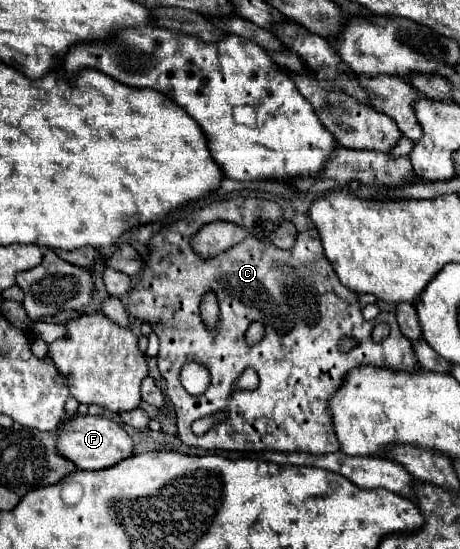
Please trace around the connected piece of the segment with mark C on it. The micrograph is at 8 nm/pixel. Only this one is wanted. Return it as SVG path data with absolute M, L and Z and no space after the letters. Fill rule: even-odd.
M229 196L223 200L209 202L191 210L185 218L169 224L161 232L157 232L149 242L149 262L141 272L139 282L129 292L129 312L151 324L153 332L159 336L159 370L167 380L167 398L173 404L177 414L177 430L181 442L193 448L203 450L275 450L275 452L307 452L307 454L329 454L339 450L339 442L333 440L333 416L329 414L329 400L331 396L343 386L345 376L349 370L359 366L377 366L377 368L391 368L391 370L417 370L417 358L413 350L413 342L403 336L399 330L397 318L393 312L379 312L373 322L361 318L361 308L357 298L353 298L353 290L341 286L333 266L323 254L323 246L315 228L299 232L297 244L291 250L279 250L271 244L269 234L275 230L275 220L283 220L283 210L277 202L265 198L251 198L251 196ZM213 220L233 222L241 228L253 232L255 228L263 228L263 238L249 234L239 246L233 246L215 258L201 258L191 248L191 236L203 224ZM215 290L219 308L221 308L221 322L217 332L209 332L199 314L199 302L203 292ZM251 322L265 324L265 338L255 344L245 344L245 330ZM385 322L391 326L391 334L381 344L373 342L371 330L375 324ZM343 338L355 340L355 346L347 352L339 350L339 342ZM197 362L209 370L211 384L209 388L199 394L191 396L181 380L179 372L183 364ZM245 368L253 368L259 376L259 386L255 390L239 390L235 388L239 376ZM223 412L225 418L217 422L209 432L203 436L195 436L191 432L191 424L199 418L213 416Z

